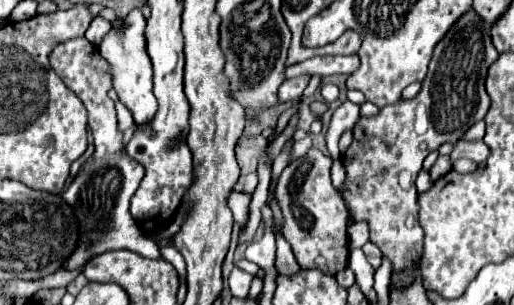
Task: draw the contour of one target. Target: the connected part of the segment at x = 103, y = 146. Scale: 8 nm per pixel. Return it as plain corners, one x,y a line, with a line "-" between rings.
75,38
69,42
59,44
51,56
51,66
65,84
81,98
89,112
89,128
95,138
95,154
83,164
75,180
69,184
69,188
63,192
63,198
73,206
79,228
81,228
81,242
73,256
69,258
69,264
65,268
73,270
95,258
97,254
103,254
107,250
119,250
119,248
129,248
145,258
151,260
161,260
159,248
155,240
145,238
137,224
133,222
133,216
129,214
129,200
135,194
143,170
141,164
133,162
125,150
123,150
123,134
117,128
117,116
115,116
115,106
113,100
107,96
107,92
113,88
113,78
109,72
107,60
97,52
97,46
91,44
87,38

